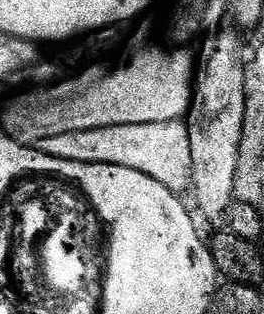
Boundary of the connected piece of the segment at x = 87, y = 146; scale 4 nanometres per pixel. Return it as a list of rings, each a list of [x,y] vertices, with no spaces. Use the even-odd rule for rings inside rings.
[[[181,121],[159,125],[111,125],[103,129],[59,133],[55,137],[36,140],[35,146],[47,153],[47,157],[63,161],[123,165],[123,169],[147,173],[147,177],[159,181],[159,185],[178,193],[188,192],[191,187],[191,141],[188,126]]]

